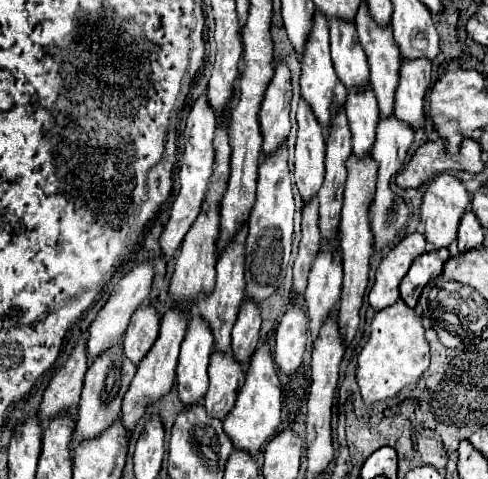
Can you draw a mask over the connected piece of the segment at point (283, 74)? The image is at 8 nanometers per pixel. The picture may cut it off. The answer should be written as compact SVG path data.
M276 61L274 77L270 79L258 111L258 123L264 137L262 151L268 155L278 149L290 133L290 69L284 61Z

